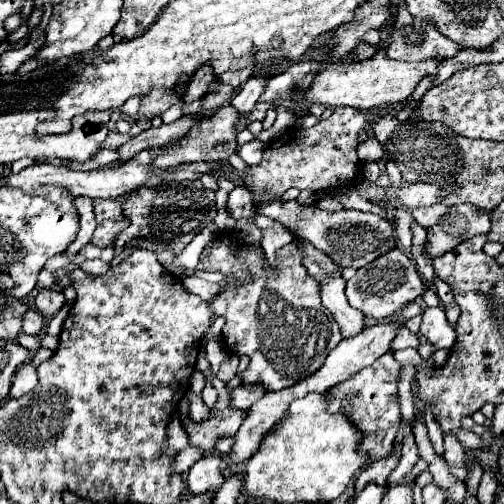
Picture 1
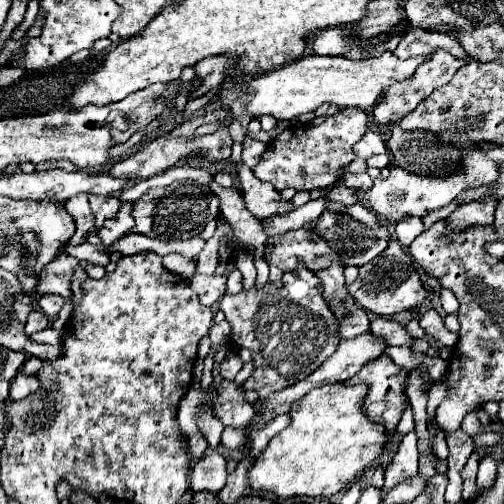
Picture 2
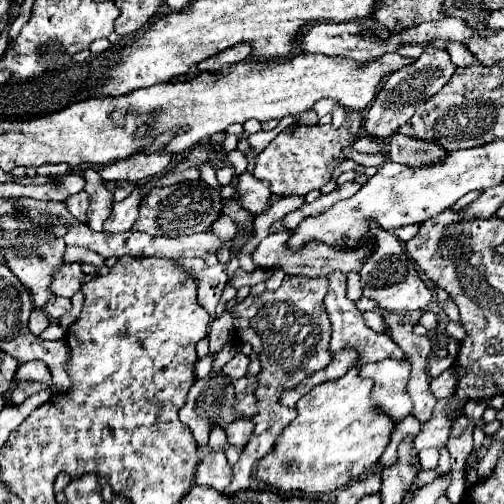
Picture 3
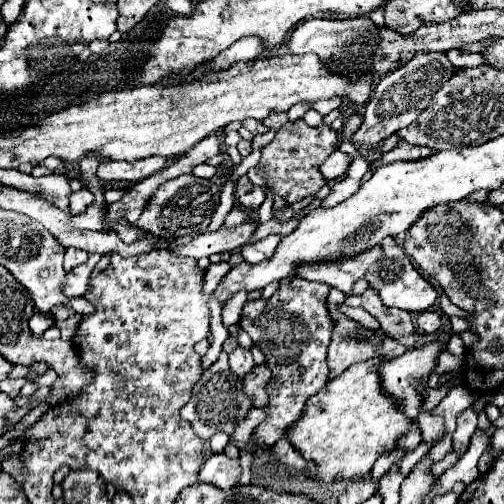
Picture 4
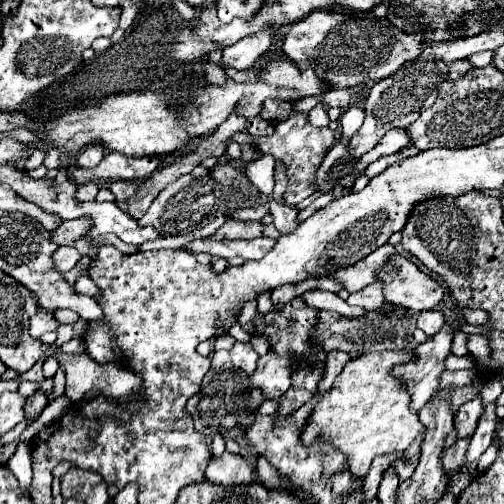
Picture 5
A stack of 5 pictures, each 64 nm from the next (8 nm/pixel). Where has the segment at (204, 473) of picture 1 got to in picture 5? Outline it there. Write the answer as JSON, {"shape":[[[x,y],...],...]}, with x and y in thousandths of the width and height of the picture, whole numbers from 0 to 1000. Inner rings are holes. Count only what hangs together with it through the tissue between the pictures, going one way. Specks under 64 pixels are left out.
{"shape":[[[444,897],[440,905],[421,905],[405,944],[425,956],[425,960],[440,960],[440,964],[464,964],[464,960],[496,960],[504,956],[504,933],[496,925],[492,913],[484,913],[480,905]]]}

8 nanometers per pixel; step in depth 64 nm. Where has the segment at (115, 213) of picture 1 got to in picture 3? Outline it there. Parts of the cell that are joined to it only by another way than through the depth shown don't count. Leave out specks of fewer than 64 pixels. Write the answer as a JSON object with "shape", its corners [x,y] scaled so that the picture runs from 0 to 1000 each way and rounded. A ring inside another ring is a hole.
{"shape":[[[171,329],[167,333],[167,345],[171,353],[171,381],[179,385],[179,440],[175,448],[183,456],[202,456],[202,444],[206,437],[218,429],[218,417],[222,417],[222,405],[226,405],[226,385],[214,377],[214,373],[202,373],[202,353],[194,341],[183,337],[183,329]]]}

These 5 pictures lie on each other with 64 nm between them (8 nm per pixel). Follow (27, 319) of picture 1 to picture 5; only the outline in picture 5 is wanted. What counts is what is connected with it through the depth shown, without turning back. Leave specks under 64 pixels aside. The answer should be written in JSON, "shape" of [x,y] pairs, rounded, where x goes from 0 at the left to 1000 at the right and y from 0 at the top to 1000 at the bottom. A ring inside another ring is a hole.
{"shape":[[[75,615],[75,623],[63,627],[63,635],[60,635],[60,663],[67,671],[79,671],[83,663],[103,659],[111,651],[115,651],[115,635],[107,631],[107,623],[87,619],[87,615]]]}

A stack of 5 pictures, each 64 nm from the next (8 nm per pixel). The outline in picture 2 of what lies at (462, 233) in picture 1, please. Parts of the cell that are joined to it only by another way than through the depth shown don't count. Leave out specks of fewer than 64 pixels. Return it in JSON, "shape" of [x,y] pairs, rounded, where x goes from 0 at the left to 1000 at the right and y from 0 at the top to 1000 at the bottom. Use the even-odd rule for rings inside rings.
{"shape":[[[956,393],[952,401],[913,405],[889,433],[885,433],[885,456],[893,460],[917,460],[933,448],[972,448],[980,440],[980,417],[984,417],[984,393]]]}

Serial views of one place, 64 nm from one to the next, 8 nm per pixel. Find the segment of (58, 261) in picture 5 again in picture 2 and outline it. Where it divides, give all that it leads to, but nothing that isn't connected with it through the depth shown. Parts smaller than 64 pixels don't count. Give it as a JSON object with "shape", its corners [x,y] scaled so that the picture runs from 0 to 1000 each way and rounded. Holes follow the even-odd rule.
{"shape":[[[175,480],[171,484],[159,484],[151,492],[131,488],[131,500],[135,500],[135,508],[143,508],[151,516],[163,516],[163,520],[187,520],[187,524],[202,524],[202,528],[210,528],[218,520],[218,504],[198,500],[194,488],[175,484]]]}

